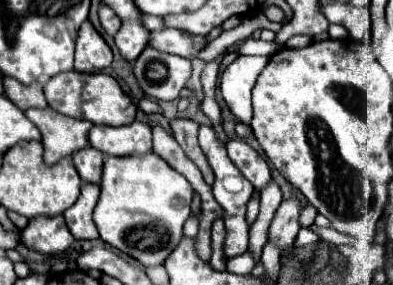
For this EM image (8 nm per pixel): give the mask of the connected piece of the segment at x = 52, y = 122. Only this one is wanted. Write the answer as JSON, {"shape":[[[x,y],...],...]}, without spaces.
{"shape":[[[51,107],[27,109],[25,115],[41,131],[41,143],[45,149],[43,159],[47,165],[55,165],[59,159],[69,157],[75,151],[89,145],[87,133],[93,127],[93,123],[87,119],[59,115]]]}

